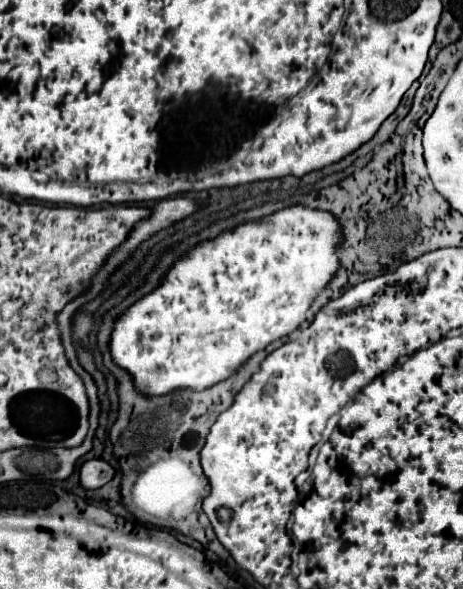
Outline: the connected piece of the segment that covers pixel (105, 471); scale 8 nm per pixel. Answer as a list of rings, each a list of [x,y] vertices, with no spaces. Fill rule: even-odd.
[[[87,460],[79,468],[79,484],[85,490],[95,490],[113,478],[115,470],[105,460]]]

